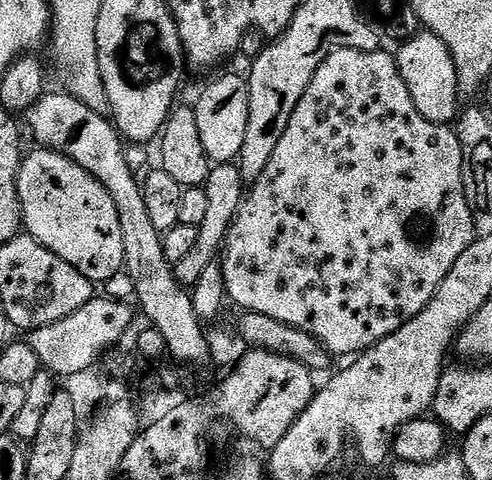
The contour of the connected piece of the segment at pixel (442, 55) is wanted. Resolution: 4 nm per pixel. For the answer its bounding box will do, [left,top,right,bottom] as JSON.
[395,30,462,125]

